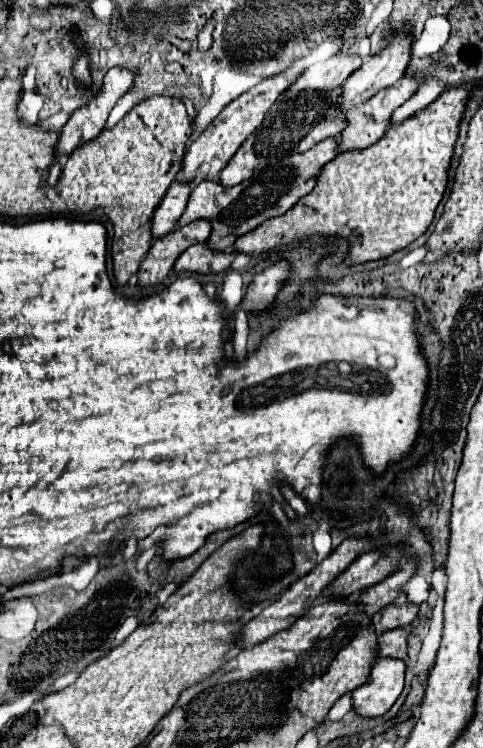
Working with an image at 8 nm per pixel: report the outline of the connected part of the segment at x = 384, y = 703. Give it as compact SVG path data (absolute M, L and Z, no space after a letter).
M378 659L368 681L354 689L354 709L364 717L386 713L404 689L406 663L402 659Z

